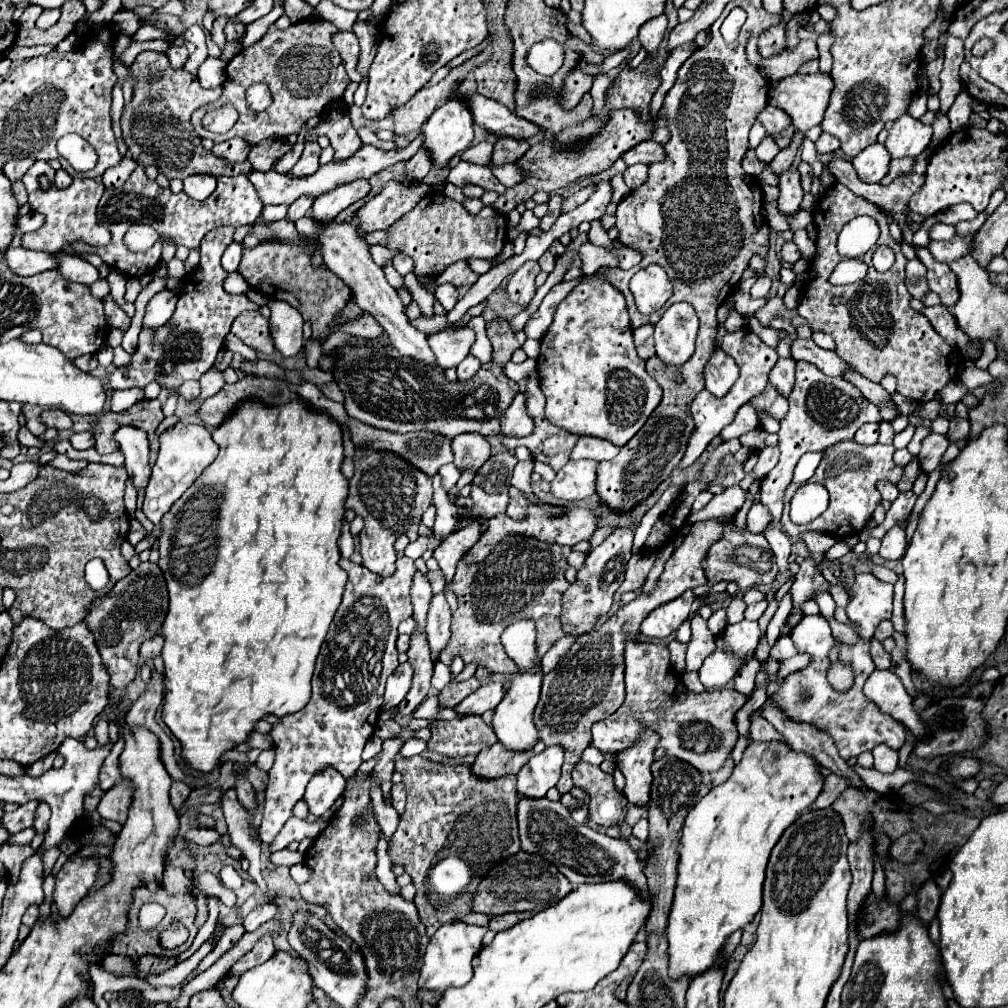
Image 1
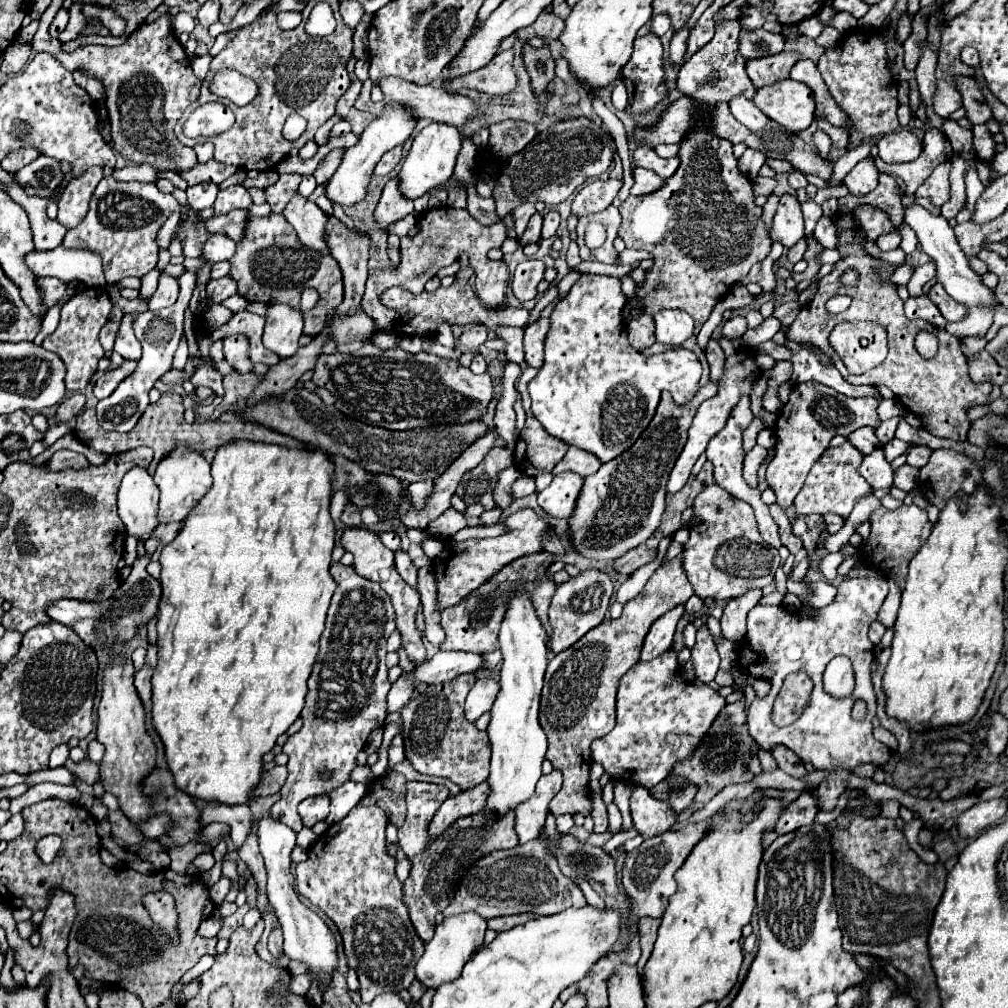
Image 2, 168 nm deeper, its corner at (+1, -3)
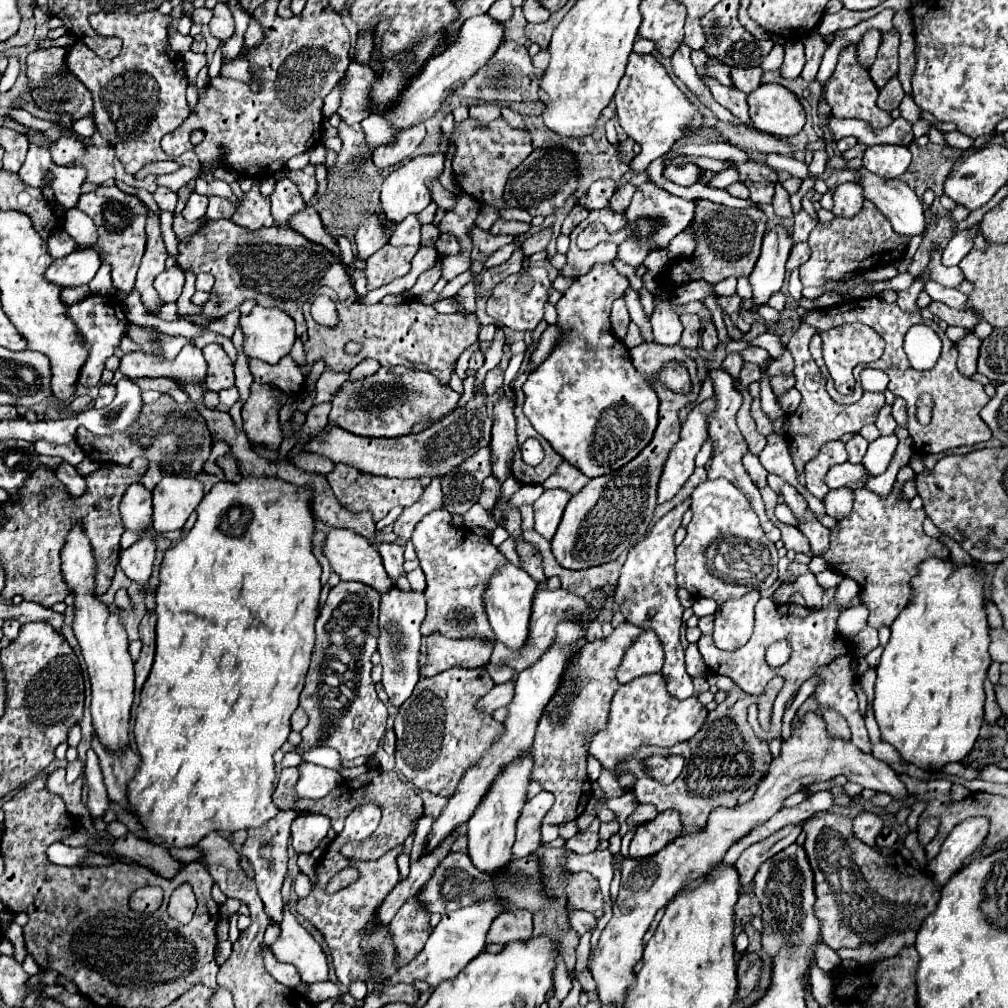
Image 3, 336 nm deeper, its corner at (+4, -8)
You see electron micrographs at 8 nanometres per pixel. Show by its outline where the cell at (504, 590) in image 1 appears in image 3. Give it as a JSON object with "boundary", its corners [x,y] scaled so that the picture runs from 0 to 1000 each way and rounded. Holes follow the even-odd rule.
{"boundary":[[[437,627],[423,631],[425,659],[419,663],[419,671],[433,671],[448,661],[476,663],[482,661],[490,645],[490,637],[482,633],[456,633],[446,635]]]}

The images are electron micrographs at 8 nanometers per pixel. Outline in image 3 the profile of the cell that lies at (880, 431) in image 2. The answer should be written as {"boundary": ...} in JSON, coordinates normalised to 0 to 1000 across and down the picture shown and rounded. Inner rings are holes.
{"boundary":[[[879,401],[877,405],[875,405],[875,409],[871,411],[871,417],[869,417],[869,423],[871,423],[871,427],[873,427],[873,431],[875,433],[883,433],[883,431],[887,431],[889,429],[889,417],[885,415],[885,411],[883,411],[883,403]]]}

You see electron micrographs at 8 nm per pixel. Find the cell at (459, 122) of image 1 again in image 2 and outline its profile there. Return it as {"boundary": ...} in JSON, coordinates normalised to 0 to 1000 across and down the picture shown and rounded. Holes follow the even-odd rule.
{"boundary":[[[428,122],[424,124],[422,128],[418,128],[402,156],[402,162],[394,174],[396,178],[396,189],[402,197],[416,197],[420,195],[424,189],[439,184],[441,180],[445,180],[445,176],[449,174],[449,168],[451,168],[451,160],[453,160],[453,154],[457,150],[457,142],[459,142],[459,136],[455,134],[453,126],[449,124],[443,124],[443,122]]]}

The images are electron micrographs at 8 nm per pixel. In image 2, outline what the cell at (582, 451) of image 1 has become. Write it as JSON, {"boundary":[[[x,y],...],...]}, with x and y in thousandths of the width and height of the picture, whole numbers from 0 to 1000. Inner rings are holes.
{"boundary":[[[564,443],[561,453],[549,463],[547,469],[553,471],[553,469],[559,469],[559,467],[568,467],[576,473],[582,473],[582,471],[588,471],[594,463],[596,463],[596,459],[588,449],[576,447],[572,443]]]}

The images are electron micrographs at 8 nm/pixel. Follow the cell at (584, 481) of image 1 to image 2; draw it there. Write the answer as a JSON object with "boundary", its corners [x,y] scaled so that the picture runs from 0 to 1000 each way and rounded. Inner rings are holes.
{"boundary":[[[566,467],[551,471],[547,481],[533,489],[533,499],[543,511],[551,515],[563,515],[570,505],[576,481],[578,475],[574,471],[568,471]]]}

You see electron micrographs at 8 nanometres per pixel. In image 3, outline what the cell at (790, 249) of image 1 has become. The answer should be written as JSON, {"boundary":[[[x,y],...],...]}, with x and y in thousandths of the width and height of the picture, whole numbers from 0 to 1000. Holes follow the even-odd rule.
{"boundary":[[[794,240],[794,242],[790,242],[790,244],[786,246],[786,250],[784,250],[782,260],[780,260],[780,268],[786,270],[788,266],[794,266],[794,264],[802,258],[802,254],[804,254],[802,240]]]}

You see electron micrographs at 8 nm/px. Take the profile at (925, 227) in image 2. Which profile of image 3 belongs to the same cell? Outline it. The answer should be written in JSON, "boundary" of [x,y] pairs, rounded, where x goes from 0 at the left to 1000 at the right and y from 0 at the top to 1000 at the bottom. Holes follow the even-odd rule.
{"boundary":[[[851,167],[851,171],[857,194],[873,206],[891,232],[913,234],[919,230],[917,204],[901,183],[893,179],[877,179],[859,167]]]}

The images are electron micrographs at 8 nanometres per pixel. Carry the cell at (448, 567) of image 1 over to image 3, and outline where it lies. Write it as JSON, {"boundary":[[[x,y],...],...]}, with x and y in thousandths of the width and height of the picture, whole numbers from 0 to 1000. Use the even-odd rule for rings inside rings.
{"boundary":[[[518,480],[507,492],[505,499],[513,505],[519,500],[530,500],[540,486],[538,481]]]}

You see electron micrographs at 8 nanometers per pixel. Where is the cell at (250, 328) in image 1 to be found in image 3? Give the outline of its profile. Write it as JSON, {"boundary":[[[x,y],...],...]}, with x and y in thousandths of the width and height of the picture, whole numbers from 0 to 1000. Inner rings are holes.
{"boundary":[[[206,341],[200,349],[206,359],[204,385],[212,389],[230,385],[232,383],[232,361],[228,353],[222,349],[222,345],[218,341]]]}

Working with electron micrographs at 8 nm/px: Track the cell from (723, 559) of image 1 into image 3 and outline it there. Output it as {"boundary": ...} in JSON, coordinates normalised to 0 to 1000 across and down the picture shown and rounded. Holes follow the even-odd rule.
{"boundary":[[[720,474],[700,476],[687,488],[685,506],[687,516],[681,524],[681,534],[671,544],[671,577],[675,583],[681,583],[688,593],[706,593],[712,599],[718,599],[720,595],[736,593],[746,585],[762,585],[772,575],[772,548],[768,538],[760,536],[744,498],[728,480],[724,480]]]}

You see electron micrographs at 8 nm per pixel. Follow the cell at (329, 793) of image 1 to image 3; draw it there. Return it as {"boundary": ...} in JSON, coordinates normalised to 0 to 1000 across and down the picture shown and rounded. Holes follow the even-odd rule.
{"boundary":[[[298,806],[290,815],[290,839],[294,845],[310,845],[327,823],[327,813],[321,808]]]}

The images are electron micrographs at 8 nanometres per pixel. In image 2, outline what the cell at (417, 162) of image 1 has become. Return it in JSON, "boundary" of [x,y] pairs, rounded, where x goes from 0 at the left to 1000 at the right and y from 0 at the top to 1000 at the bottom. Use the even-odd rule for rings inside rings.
{"boundary":[[[388,178],[382,188],[380,188],[380,193],[374,201],[374,207],[370,211],[370,217],[372,217],[372,225],[376,229],[386,229],[386,225],[394,219],[398,219],[400,215],[404,215],[406,211],[410,209],[410,201],[400,197],[396,186],[394,186],[394,178]]]}

